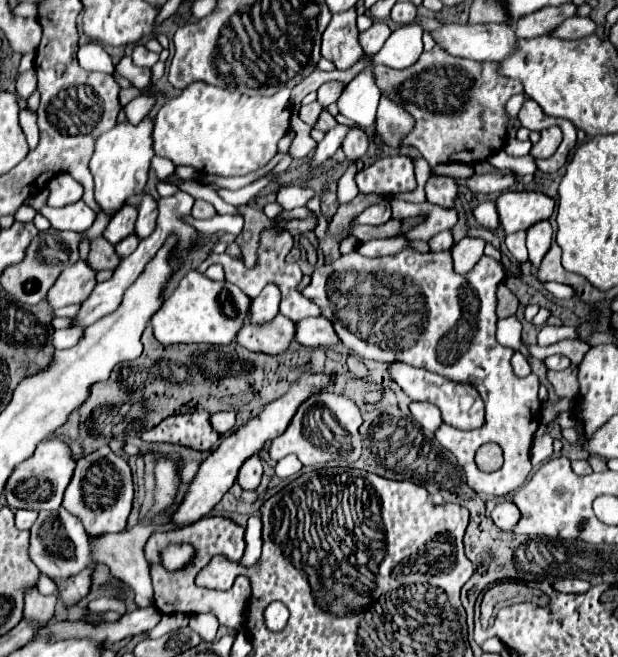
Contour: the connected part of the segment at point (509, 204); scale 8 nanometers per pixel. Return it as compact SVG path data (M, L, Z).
M503 192L497 198L501 228L507 234L527 230L553 214L553 200L541 192Z

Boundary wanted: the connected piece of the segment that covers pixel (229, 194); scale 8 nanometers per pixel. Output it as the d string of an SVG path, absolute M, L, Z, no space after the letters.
M286 153L284 158L278 163L278 165L266 176L254 181L253 183L240 188L236 191L228 191L221 189L217 194L228 204L235 206L247 204L252 197L256 197L258 193L267 187L273 179L288 169L291 164L292 157Z

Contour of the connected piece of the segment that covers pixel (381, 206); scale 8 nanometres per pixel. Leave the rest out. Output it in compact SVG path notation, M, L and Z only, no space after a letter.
M381 200L379 204L369 206L369 208L365 208L361 214L357 214L357 216L351 220L351 224L353 224L353 226L355 226L355 224L373 224L373 226L377 226L377 224L387 222L389 218L391 218L391 204L389 204L389 200Z

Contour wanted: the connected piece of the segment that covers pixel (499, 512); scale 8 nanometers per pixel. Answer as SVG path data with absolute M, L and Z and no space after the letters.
M505 500L503 504L497 504L497 506L495 506L491 518L493 518L493 522L495 522L497 526L501 526L503 530L513 530L513 528L517 526L519 518L521 518L521 512L519 512L519 508L517 508L511 500Z

